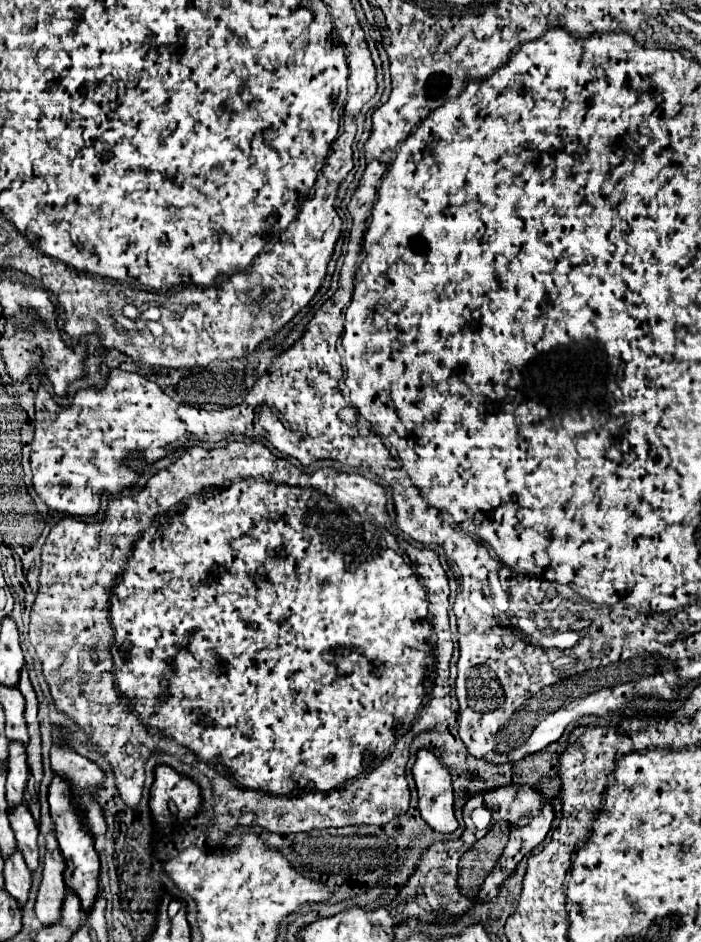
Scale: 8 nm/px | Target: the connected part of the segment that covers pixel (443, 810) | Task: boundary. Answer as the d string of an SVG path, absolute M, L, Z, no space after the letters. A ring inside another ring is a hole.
M419 750L413 766L413 778L419 790L421 818L437 832L455 832L459 824L453 814L451 776L431 750Z

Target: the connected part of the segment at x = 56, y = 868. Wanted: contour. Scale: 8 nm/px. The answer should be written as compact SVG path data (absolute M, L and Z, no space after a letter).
M47 848L45 864L43 864L43 880L37 892L37 904L35 914L43 926L51 926L51 922L59 922L61 906L63 906L63 894L67 894L65 880L63 880L63 854L61 850Z

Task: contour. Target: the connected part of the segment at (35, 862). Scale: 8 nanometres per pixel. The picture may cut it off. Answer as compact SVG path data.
M25 804L17 806L13 812L9 812L9 820L11 820L11 828L15 832L15 840L17 840L17 848L23 854L23 860L27 864L27 868L31 872L37 870L39 866L39 846L37 846L37 824L31 816L31 812L27 810Z

